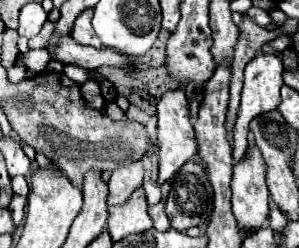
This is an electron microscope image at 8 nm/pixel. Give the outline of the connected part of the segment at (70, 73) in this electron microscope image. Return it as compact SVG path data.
M66 65L64 69L65 75L76 83L81 84L88 79L86 70L79 66Z

